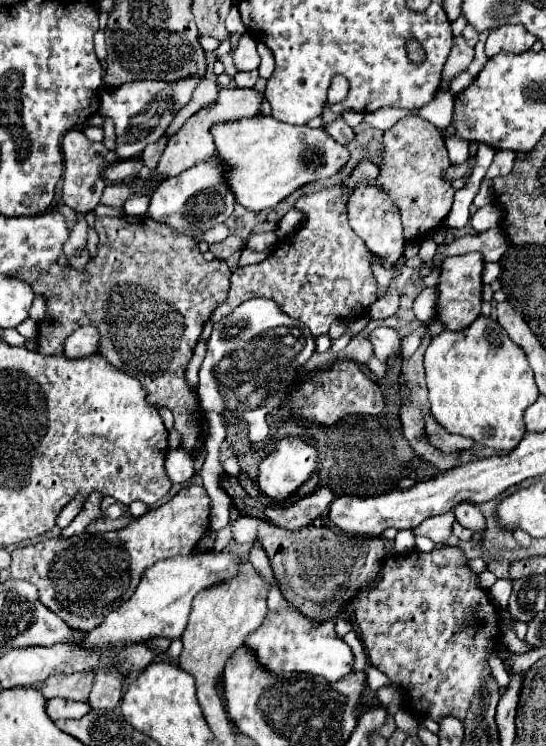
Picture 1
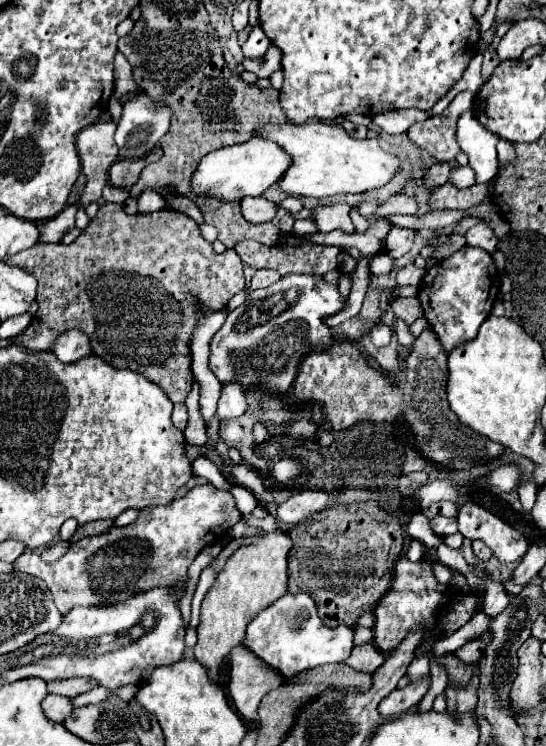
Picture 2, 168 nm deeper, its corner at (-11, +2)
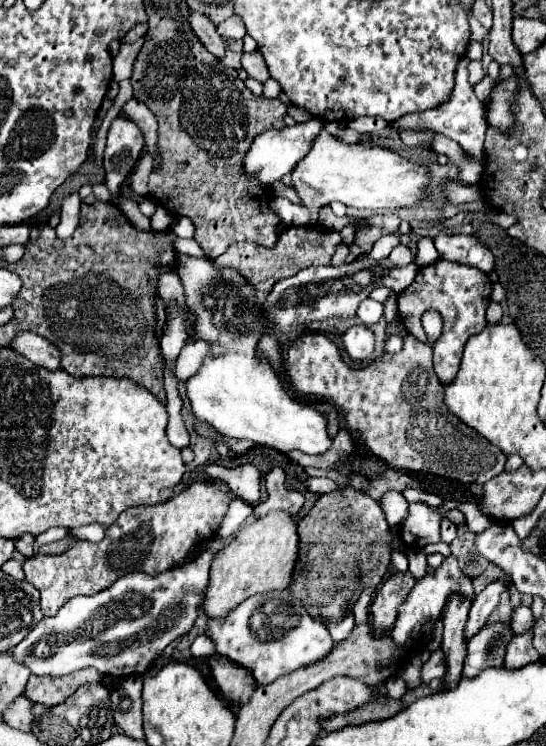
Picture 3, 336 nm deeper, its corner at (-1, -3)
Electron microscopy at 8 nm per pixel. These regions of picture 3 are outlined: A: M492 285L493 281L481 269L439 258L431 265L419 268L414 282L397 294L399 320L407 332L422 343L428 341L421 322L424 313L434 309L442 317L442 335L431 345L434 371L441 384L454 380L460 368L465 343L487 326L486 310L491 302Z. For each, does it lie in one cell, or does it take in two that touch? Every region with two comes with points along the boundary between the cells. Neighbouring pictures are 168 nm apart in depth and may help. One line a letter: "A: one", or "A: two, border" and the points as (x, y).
A: one

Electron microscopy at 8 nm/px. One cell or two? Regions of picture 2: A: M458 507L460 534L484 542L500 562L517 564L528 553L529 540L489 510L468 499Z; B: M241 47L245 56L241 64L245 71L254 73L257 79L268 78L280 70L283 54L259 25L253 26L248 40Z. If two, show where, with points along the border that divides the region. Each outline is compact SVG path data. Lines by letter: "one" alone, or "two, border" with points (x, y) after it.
A: one
B: two, border (271, 43), (262, 57), (245, 57)

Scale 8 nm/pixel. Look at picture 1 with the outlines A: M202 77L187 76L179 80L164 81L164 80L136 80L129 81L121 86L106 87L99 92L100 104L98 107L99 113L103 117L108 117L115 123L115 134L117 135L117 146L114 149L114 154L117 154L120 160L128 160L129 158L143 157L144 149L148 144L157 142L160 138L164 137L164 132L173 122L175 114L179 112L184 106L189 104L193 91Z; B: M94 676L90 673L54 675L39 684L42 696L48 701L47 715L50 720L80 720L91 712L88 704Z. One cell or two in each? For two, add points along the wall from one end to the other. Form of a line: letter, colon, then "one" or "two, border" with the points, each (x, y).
A: one
B: two, border (48, 701), (53, 697), (60, 696), (87, 702)

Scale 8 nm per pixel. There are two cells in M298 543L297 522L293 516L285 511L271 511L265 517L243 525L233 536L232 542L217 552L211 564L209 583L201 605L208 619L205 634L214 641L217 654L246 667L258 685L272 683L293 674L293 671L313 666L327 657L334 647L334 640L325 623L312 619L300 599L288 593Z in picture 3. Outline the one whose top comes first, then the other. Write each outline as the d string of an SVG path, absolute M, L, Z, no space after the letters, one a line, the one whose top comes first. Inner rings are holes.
M271 511L265 517L261 517L243 525L233 540L217 552L209 572L209 583L205 591L205 599L201 609L208 620L224 620L230 611L238 607L242 601L255 595L269 593L269 591L287 590L291 584L291 575L297 559L297 547L299 538L297 535L297 522L293 516L285 511Z
M288 590L269 591L266 594L249 597L230 611L226 619L208 620L207 623L205 634L214 641L217 654L246 667L258 685L272 683L285 675L293 674L293 671L313 666L327 657L334 647L334 640L325 623L312 619L300 603L300 599L290 595Z

